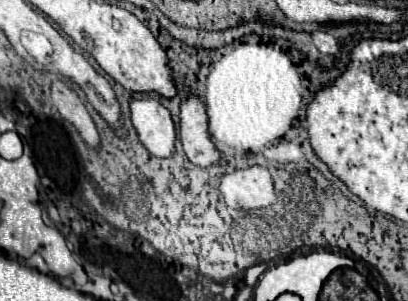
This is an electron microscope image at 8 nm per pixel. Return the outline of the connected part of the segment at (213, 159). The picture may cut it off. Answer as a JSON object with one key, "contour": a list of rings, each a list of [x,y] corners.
{"contour":[[[193,95],[181,103],[181,143],[191,163],[199,167],[221,165],[223,157],[213,145],[207,131],[207,113],[203,101]]]}

